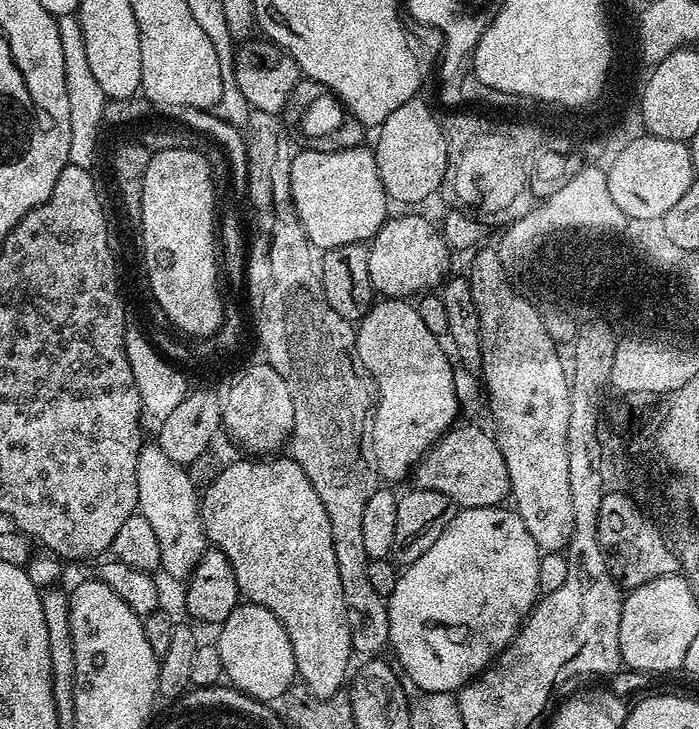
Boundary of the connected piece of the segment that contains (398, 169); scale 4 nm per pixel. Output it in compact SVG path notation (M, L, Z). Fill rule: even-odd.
M424 98L402 102L390 118L378 125L374 151L378 174L389 201L400 204L420 204L441 191L448 165L448 140L444 137L441 121L436 120L432 108Z

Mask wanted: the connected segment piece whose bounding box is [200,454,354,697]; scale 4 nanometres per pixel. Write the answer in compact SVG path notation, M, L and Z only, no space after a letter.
M284 454L275 458L242 459L226 465L209 482L208 489L205 492L203 489L200 496L200 521L204 534L211 547L222 549L226 558L230 558L241 597L247 603L270 610L270 614L282 622L294 650L299 683L316 696L335 696L345 687L350 672L348 663L354 659L354 653L326 506L322 506L322 498L318 498L310 478L306 478L302 466L298 466L296 460Z

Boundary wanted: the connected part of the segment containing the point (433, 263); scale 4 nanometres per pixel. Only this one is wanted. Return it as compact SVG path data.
M395 216L385 220L378 234L368 244L370 282L373 293L381 297L412 298L412 295L415 297L435 289L445 279L449 271L450 249L443 235L437 229L436 232L432 229L426 217Z

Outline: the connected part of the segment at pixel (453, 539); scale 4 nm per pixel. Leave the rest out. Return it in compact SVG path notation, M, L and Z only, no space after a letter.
M511 507L459 509L450 522L450 526L446 526L446 530L442 530L442 534L438 534L438 542L434 542L434 546L430 546L430 550L426 550L426 554L422 554L422 558L418 558L400 572L400 577L391 596L387 597L388 621L390 622L388 642L391 651L396 651L397 661L395 660L395 663L397 665L400 663L404 667L404 670L402 669L403 675L409 681L412 679L420 692L450 693L455 693L465 684L470 683L474 677L479 676L503 652L505 646L516 637L524 621L528 619L532 609L535 608L537 599L541 595L538 586L538 562L541 555L540 548L534 542L534 538L530 538L530 530L526 530L522 518L517 516Z

